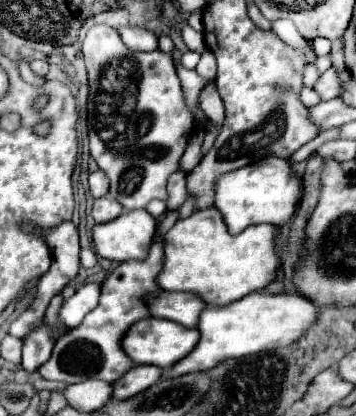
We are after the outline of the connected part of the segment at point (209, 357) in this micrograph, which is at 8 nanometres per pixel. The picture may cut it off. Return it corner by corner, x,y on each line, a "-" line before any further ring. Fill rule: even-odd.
257,291
225,307
205,307
197,323
197,331
201,335
197,347
189,355
179,359
173,367
165,369
163,377
181,377
191,371
213,369
221,361
231,357
245,357
273,347
285,347
297,341
307,331
307,327
315,323
315,317
317,317
317,309
313,303
309,303
301,295
289,295
289,293
269,295

